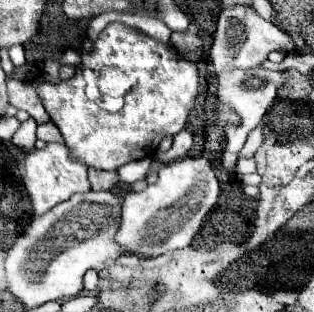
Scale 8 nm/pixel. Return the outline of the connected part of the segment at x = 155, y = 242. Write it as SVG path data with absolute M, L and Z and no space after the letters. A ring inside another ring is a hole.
M217 111L215 127L209 129L209 143L199 157L179 159L169 165L163 165L159 169L157 181L147 185L139 193L127 193L121 201L121 223L115 233L115 241L127 249L127 253L133 253L143 259L159 257L163 253L187 247L195 233L199 231L203 217L211 211L211 207L217 203L219 197L219 181L211 169L211 161L215 159L215 153L223 149L225 131L223 123L225 119L237 121L237 115L233 113L221 113Z

